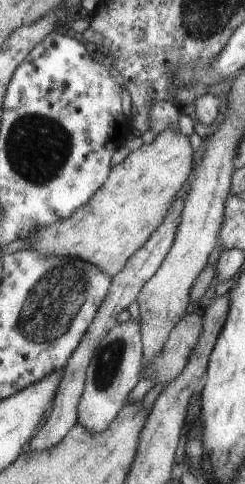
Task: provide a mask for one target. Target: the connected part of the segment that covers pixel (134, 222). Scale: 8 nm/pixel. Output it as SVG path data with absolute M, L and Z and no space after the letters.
M165 129L157 134L153 143L143 144L143 147L131 151L121 163L116 165L110 173L110 179L106 184L91 197L87 203L83 203L81 207L75 209L71 217L63 219L63 221L55 221L53 225L29 233L23 240L29 240L28 249L35 249L41 255L47 257L79 257L91 265L95 265L97 269L101 269L111 277L117 276L122 268L126 267L129 259L138 249L146 245L146 241L151 235L162 225L163 217L167 216L167 211L173 205L173 201L177 199L179 191L183 189L185 181L191 176L191 169L194 165L194 151L189 137L183 133L175 133L171 129Z

